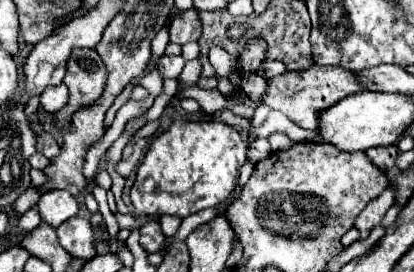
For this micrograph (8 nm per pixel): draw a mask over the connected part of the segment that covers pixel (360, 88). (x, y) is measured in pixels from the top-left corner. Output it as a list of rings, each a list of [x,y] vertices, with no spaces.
[[[314,64],[312,68],[304,70],[304,72],[284,72],[280,76],[274,76],[268,80],[268,92],[264,96],[264,104],[268,104],[270,108],[286,114],[290,120],[294,120],[296,124],[300,124],[302,128],[316,128],[316,112],[320,112],[322,108],[328,108],[332,104],[336,104],[338,100],[358,94],[358,92],[366,92],[368,88],[360,82],[358,72],[354,70],[346,70],[346,68],[336,68],[336,66],[318,66]]]

